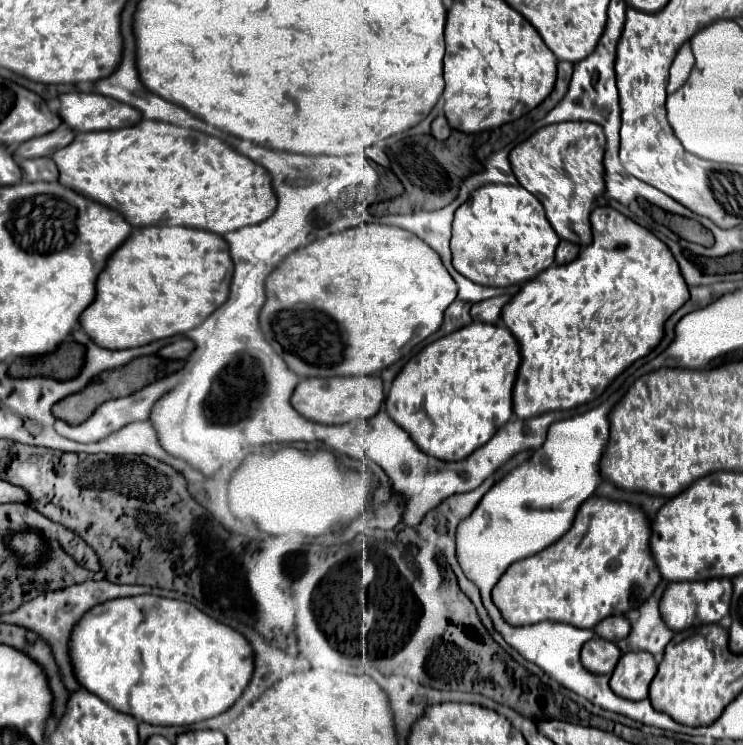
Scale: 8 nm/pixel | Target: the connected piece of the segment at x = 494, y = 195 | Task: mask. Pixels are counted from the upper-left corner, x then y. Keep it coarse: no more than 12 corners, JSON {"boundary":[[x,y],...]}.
{"boundary":[[483,185],[455,211],[453,267],[509,287],[559,243],[521,185]]}

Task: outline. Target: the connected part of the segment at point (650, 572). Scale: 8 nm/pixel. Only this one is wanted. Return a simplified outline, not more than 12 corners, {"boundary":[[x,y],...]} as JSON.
{"boundary":[[589,497],[493,589],[511,625],[593,629],[663,581],[641,507]]}

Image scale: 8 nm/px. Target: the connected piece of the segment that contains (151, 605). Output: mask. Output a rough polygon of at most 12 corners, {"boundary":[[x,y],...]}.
{"boundary":[[113,599],[71,633],[117,711],[193,725],[251,681],[253,649],[191,603]]}

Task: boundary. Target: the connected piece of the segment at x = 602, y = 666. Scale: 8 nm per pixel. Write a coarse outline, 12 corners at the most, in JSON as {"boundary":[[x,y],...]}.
{"boundary":[[593,637],[583,645],[581,663],[591,673],[613,673],[621,651]]}

